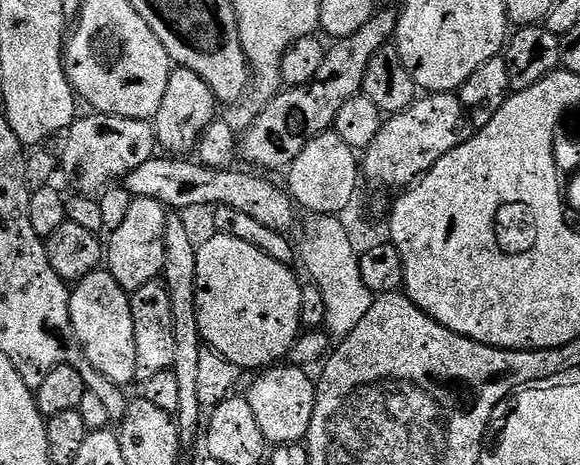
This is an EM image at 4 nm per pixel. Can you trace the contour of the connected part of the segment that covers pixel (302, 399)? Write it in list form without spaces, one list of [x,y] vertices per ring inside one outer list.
[[[277,364],[271,368],[265,369],[259,375],[260,378],[252,387],[246,391],[246,397],[250,408],[254,408],[254,414],[258,424],[264,433],[264,441],[268,444],[283,444],[285,442],[303,443],[308,437],[310,420],[314,416],[314,404],[316,403],[317,383],[308,375],[307,369],[291,364]]]

